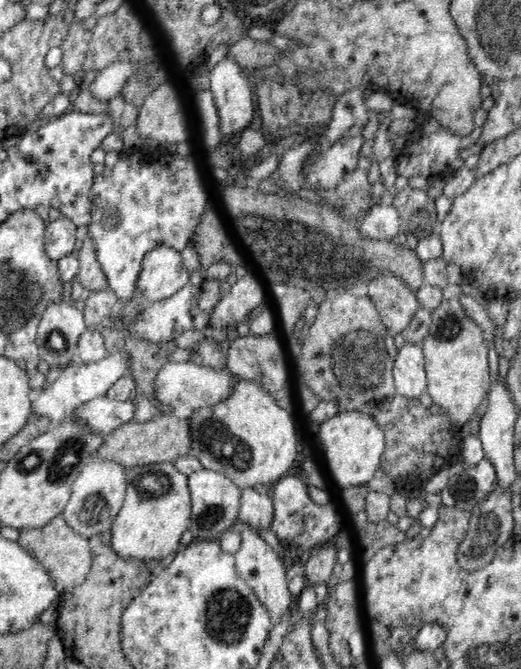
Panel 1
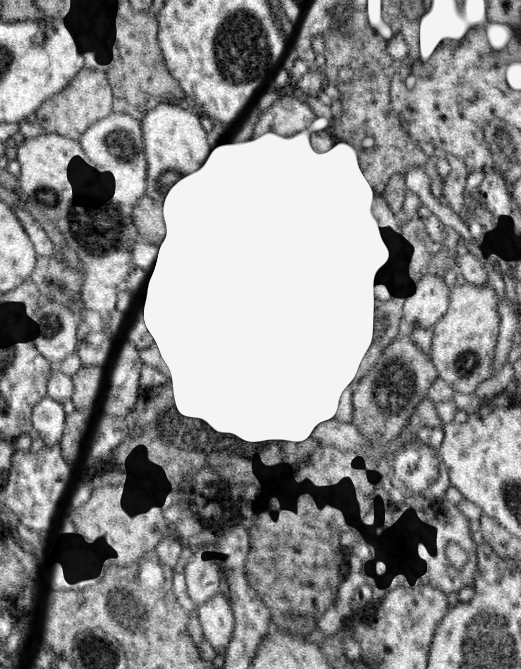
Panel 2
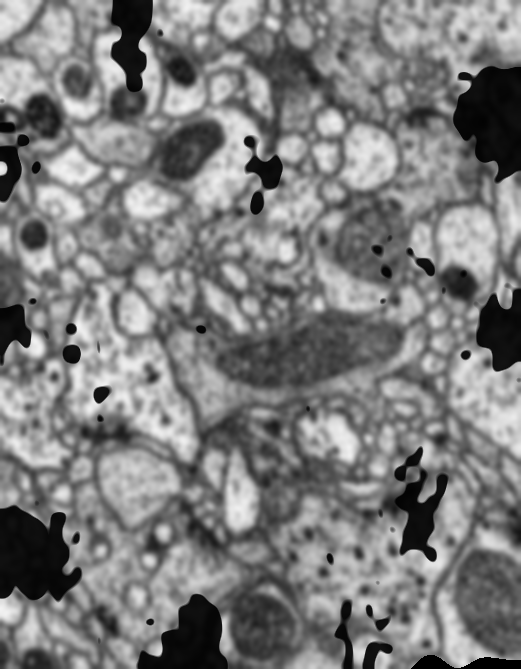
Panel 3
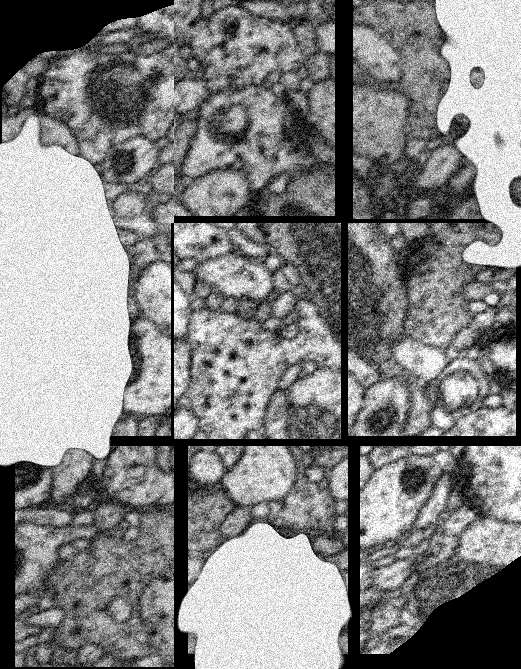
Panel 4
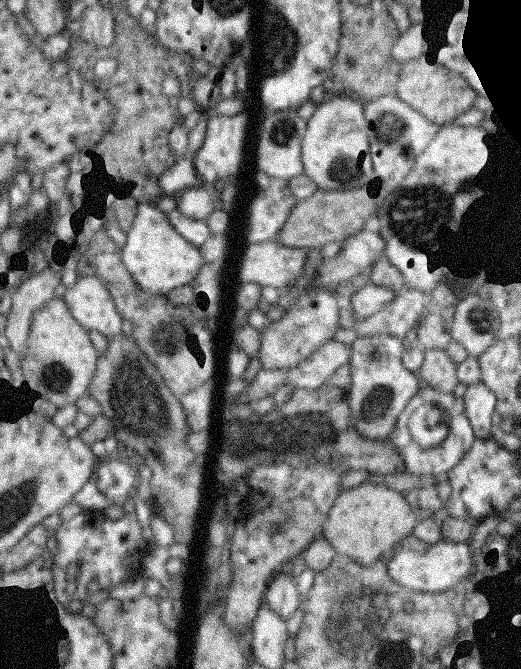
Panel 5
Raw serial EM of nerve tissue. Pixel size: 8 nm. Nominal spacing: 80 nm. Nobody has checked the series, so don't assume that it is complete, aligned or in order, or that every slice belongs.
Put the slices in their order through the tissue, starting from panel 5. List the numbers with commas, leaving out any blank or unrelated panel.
5, 2, 4, 1, 3

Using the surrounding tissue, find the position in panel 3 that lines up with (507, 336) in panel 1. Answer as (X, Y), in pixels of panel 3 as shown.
(516, 277)

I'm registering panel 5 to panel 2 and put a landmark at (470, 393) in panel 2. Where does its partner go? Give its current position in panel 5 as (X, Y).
(58, 406)

